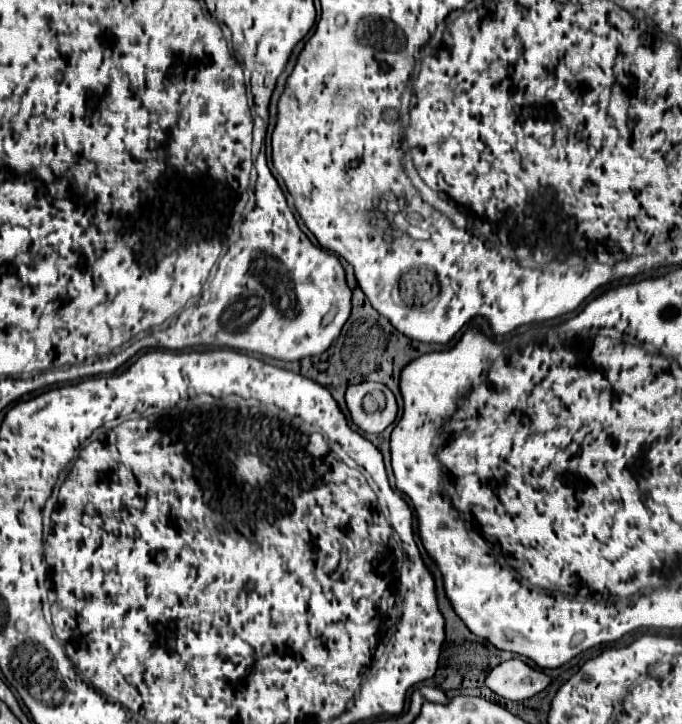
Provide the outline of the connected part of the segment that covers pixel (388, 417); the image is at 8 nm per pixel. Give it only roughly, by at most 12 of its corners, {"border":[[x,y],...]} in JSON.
{"border":[[383,383],[345,393],[353,423],[381,433],[397,419],[397,401]]}

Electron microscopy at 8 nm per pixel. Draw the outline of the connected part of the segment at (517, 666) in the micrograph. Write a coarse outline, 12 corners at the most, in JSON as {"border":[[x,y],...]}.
{"border":[[521,659],[497,665],[485,685],[499,697],[525,701],[551,683]]}

